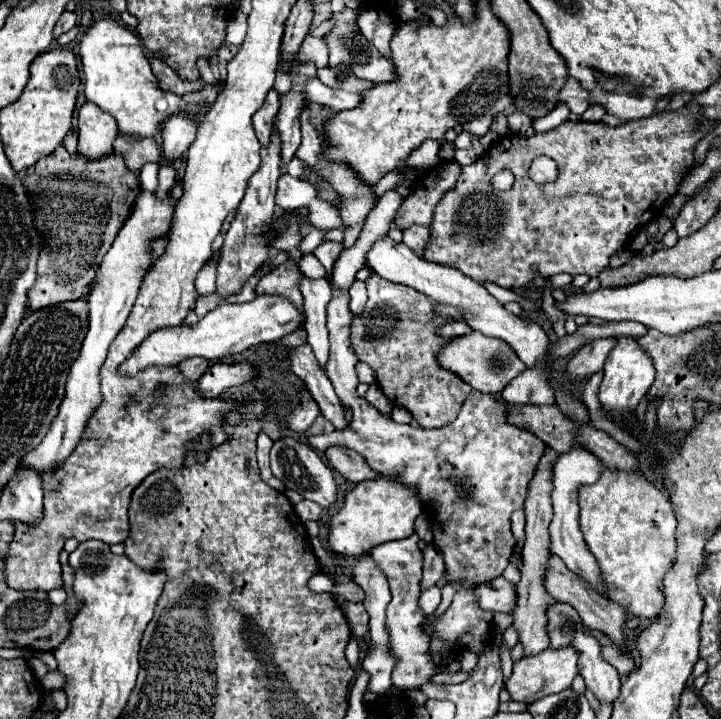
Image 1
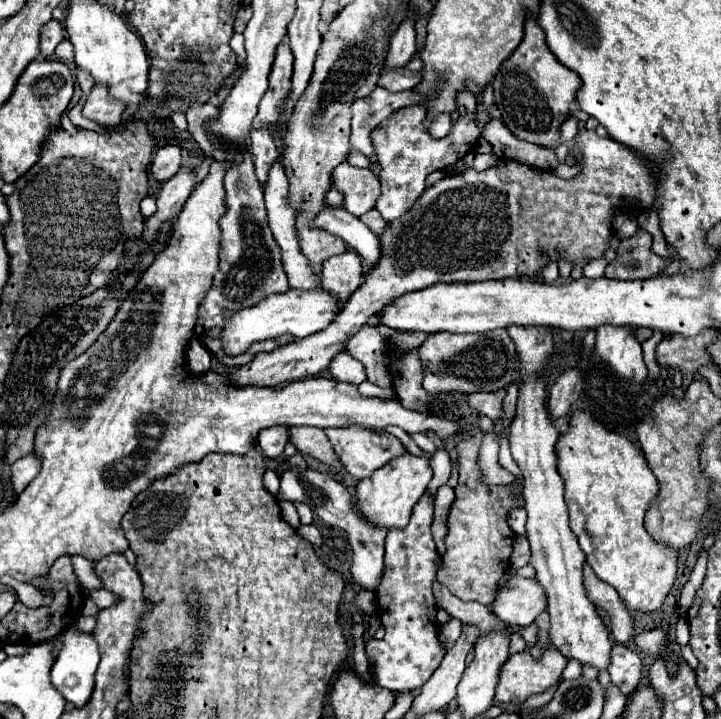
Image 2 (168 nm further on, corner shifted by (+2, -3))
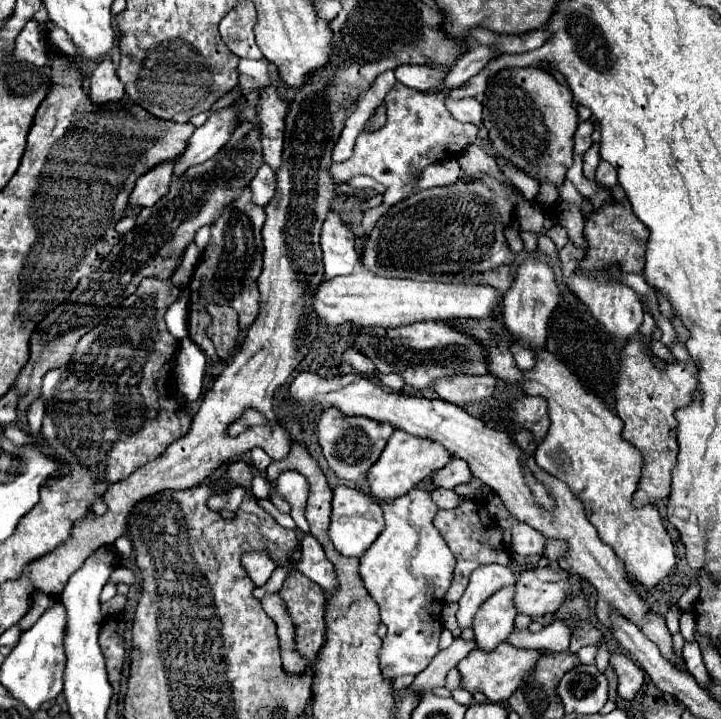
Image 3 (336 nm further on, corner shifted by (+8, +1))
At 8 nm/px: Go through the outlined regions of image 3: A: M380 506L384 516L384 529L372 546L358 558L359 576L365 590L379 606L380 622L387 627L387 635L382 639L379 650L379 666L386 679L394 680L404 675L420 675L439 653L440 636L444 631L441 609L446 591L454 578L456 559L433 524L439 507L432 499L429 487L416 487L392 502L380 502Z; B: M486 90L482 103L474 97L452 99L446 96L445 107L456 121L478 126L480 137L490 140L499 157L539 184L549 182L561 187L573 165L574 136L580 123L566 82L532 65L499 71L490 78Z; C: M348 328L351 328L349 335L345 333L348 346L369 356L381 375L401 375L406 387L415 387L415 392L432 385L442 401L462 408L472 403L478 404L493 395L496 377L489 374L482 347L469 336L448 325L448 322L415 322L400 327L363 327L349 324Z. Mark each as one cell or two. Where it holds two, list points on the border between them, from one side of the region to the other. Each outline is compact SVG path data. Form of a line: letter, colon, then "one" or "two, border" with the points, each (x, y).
A: one
B: two, border (482, 103), (480, 124), (488, 137)
C: two, border (488, 374), (453, 374), (449, 377), (438, 377), (431, 384)

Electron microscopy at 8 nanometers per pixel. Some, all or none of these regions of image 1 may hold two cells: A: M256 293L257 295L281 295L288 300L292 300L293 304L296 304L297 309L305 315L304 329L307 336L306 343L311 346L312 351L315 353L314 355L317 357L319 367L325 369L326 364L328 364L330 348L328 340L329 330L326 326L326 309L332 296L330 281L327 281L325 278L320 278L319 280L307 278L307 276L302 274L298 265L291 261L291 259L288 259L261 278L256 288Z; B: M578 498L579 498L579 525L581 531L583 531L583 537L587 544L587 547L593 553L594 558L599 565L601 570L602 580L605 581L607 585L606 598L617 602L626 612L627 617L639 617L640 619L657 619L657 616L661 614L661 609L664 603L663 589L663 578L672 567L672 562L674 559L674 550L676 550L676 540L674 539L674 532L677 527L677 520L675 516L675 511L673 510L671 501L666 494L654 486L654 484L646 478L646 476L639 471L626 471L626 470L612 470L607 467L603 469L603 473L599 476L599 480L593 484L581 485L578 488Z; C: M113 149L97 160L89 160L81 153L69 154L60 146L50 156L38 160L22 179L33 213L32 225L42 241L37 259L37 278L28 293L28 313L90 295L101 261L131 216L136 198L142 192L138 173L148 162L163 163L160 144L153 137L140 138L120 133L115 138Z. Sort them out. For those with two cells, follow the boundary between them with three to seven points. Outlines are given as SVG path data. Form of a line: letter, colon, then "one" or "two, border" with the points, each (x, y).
A: two, border (304, 276), (299, 282), (302, 310)
B: one
C: two, border (114, 151), (122, 157), (124, 163), (131, 170), (137, 173)

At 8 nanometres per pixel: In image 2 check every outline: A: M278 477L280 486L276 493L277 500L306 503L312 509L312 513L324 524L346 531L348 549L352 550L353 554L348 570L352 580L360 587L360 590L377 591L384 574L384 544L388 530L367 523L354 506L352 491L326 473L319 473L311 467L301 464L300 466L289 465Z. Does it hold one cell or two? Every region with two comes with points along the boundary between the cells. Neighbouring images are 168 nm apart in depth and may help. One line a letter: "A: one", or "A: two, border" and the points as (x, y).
A: one

